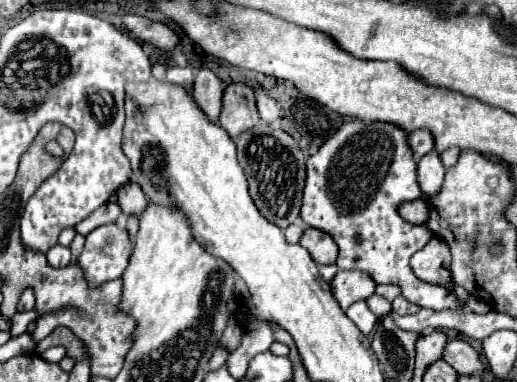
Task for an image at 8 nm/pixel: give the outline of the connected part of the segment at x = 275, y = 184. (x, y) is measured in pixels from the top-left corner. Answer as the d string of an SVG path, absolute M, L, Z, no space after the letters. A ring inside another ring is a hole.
M257 125L253 131L245 131L237 137L237 159L241 161L247 181L249 193L265 219L285 229L299 217L303 185L305 185L305 157L295 139L269 125Z

